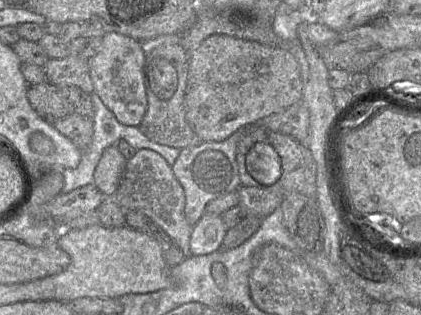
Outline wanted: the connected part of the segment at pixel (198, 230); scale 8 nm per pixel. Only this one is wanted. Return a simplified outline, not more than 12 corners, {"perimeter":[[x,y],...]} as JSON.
{"perimeter":[[221,215],[193,225],[189,253],[219,250],[227,230]]}

